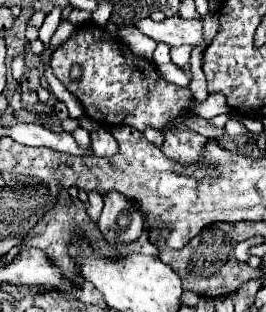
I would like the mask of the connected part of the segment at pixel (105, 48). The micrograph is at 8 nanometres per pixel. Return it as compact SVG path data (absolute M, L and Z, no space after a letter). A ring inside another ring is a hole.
M92 20L80 24L76 32L54 50L50 66L54 70L54 76L66 86L70 94L74 94L76 98L84 98L80 100L80 104L90 120L98 122L104 128L132 126L140 132L144 132L146 128L156 128L164 134L161 150L166 154L166 158L184 166L202 162L202 152L208 138L192 130L184 130L176 122L178 116L190 114L190 108L194 106L192 92L166 82L156 72L156 64L152 60L136 58L128 50L128 46L112 38L106 28L94 24ZM72 64L82 66L80 82L74 82L70 78Z

